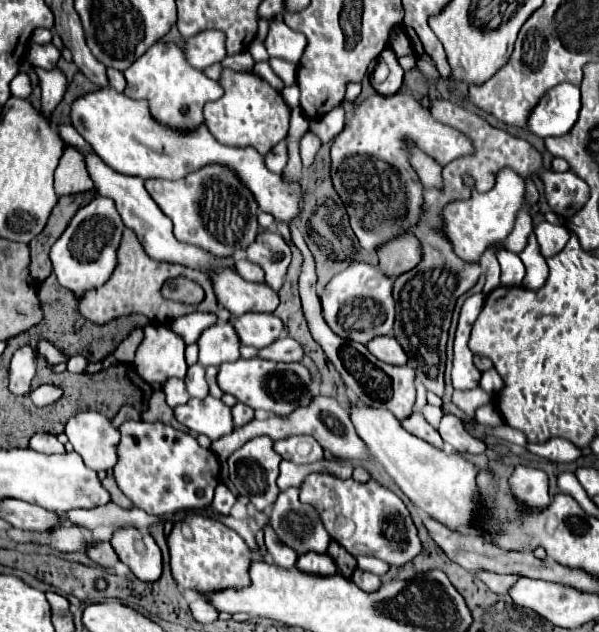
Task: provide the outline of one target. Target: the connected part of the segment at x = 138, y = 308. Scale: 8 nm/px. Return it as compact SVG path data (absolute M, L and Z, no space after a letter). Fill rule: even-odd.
M131 229L123 231L123 239L121 239L121 245L119 245L117 259L119 259L119 265L115 267L115 273L107 279L107 283L103 283L101 287L97 287L93 291L87 291L87 293L83 293L79 297L79 313L87 321L91 321L95 325L105 325L107 321L113 321L115 317L125 317L125 315L131 315L131 313L139 313L139 315L149 317L151 323L165 323L169 319L175 319L175 317L181 317L181 315L187 315L187 313L193 313L193 311L213 313L213 315L219 317L219 321L229 321L231 319L231 313L227 309L219 307L219 303L215 301L211 283L209 283L209 279L207 279L207 275L203 271L197 271L197 269L191 269L191 267L183 267L183 265L177 265L177 263L165 263L165 261L151 259L143 251L141 243L137 241L137 237L135 237L135 233ZM181 275L201 283L201 287L205 289L203 303L191 307L191 305L183 305L183 303L175 303L175 301L163 299L163 295L161 295L163 283L167 279L171 279L171 277L181 277Z

